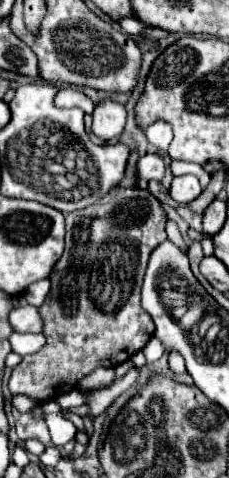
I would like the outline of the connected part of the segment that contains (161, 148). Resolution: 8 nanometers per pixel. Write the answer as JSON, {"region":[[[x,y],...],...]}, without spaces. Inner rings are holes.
{"region":[[[158,120],[158,122],[154,122],[154,124],[148,126],[146,136],[148,136],[148,142],[150,142],[158,152],[166,152],[168,146],[170,146],[170,140],[172,140],[172,128],[170,128],[168,122]]]}

